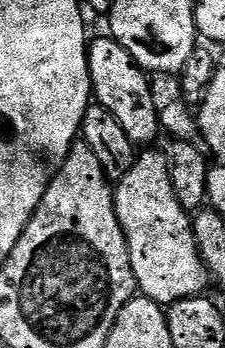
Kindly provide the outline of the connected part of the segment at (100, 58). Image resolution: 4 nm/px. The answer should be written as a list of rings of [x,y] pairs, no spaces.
[[[113,37],[98,39],[88,47],[88,69],[90,70],[90,89],[93,98],[124,128],[124,133],[136,145],[154,145],[160,136],[156,108],[152,101],[150,88],[151,76],[143,71],[136,60],[130,56],[128,49],[120,45]]]

